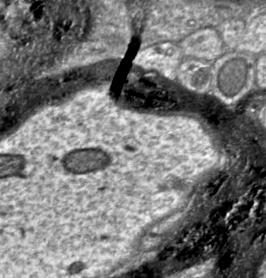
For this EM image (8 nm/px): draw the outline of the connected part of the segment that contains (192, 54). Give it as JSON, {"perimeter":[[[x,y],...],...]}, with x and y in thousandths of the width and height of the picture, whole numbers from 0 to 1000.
{"perimeter":[[[812,101],[737,108],[669,155],[692,209],[797,227],[846,187],[846,162]]]}

